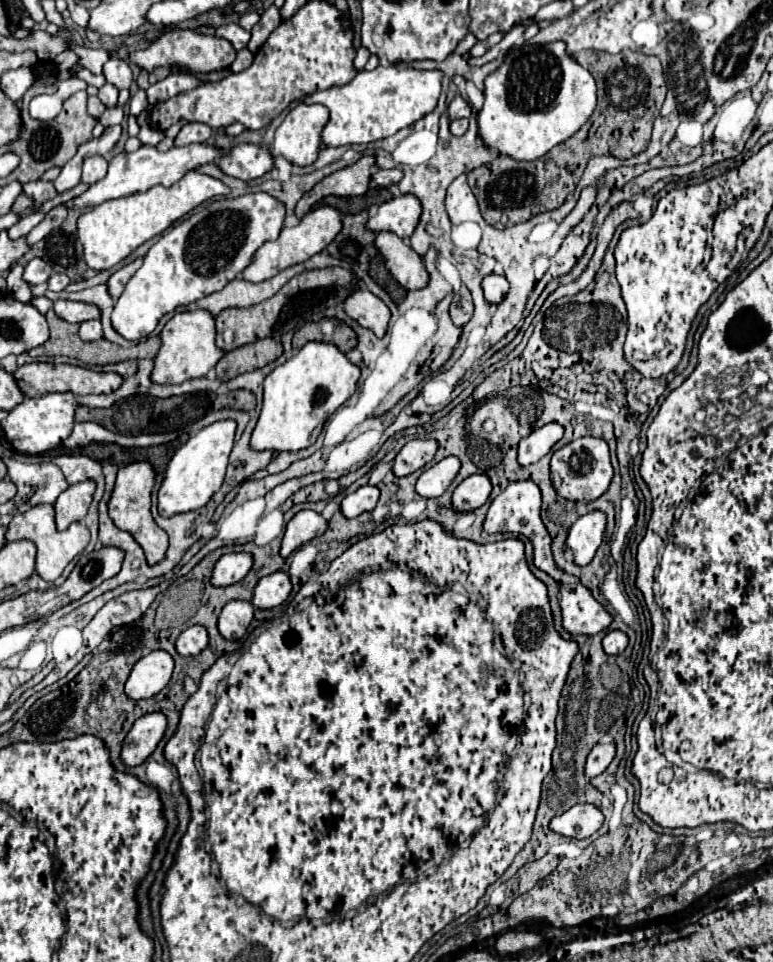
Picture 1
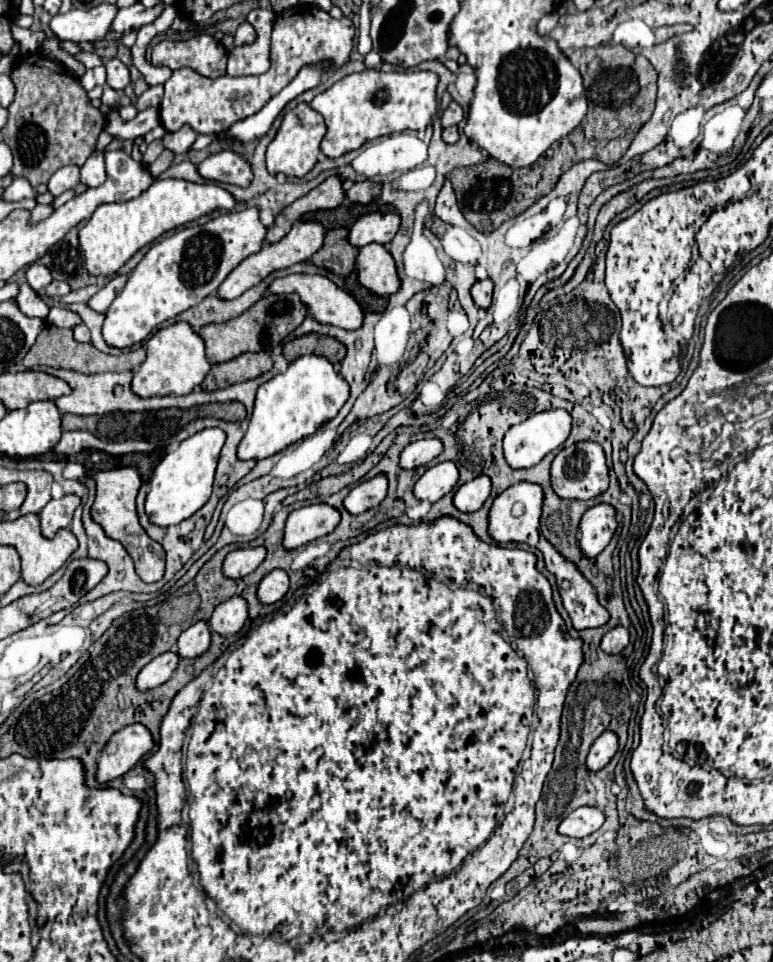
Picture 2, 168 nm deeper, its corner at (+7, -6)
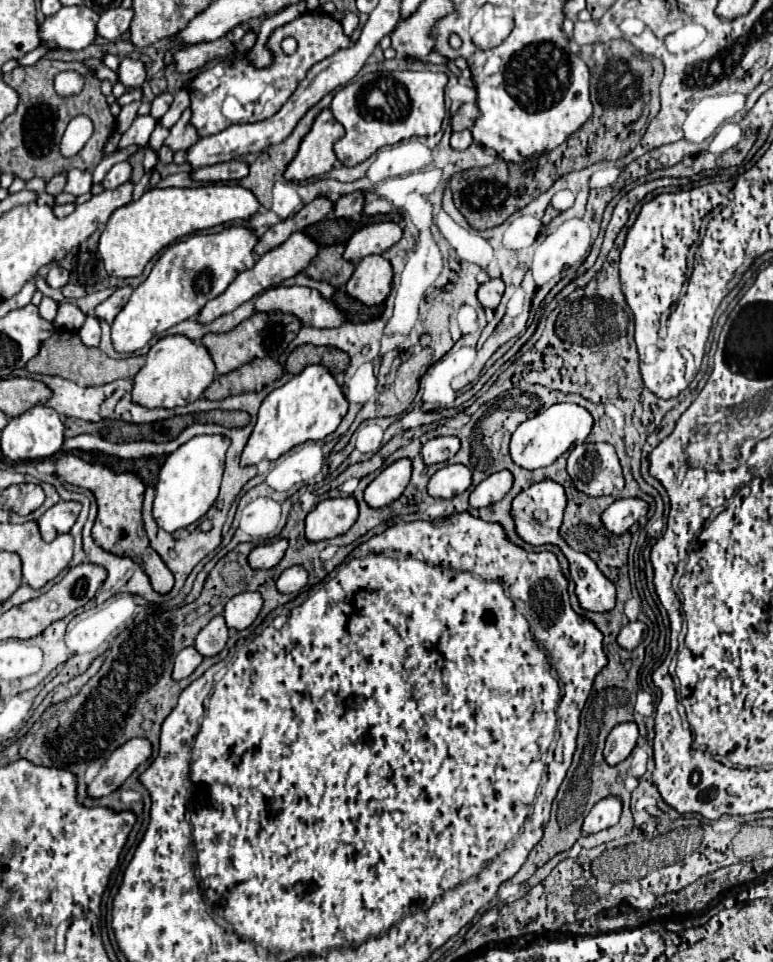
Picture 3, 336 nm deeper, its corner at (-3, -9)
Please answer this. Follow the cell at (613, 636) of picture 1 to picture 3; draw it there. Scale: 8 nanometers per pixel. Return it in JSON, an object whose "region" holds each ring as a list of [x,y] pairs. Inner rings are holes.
{"region":[[[632,621],[632,623],[628,623],[626,627],[622,627],[622,631],[620,631],[620,635],[618,635],[620,647],[624,647],[624,649],[628,649],[628,651],[632,651],[634,647],[638,647],[640,641],[642,641],[644,629],[646,629],[646,625],[644,625],[642,621]]]}

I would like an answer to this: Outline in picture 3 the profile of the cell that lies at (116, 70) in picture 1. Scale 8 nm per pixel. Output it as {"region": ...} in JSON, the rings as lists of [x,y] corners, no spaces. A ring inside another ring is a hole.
{"region":[[[126,57],[120,63],[118,75],[120,75],[120,83],[126,89],[130,89],[130,87],[134,89],[134,87],[138,87],[138,85],[142,85],[146,81],[146,67],[144,67],[144,63],[140,59]]]}

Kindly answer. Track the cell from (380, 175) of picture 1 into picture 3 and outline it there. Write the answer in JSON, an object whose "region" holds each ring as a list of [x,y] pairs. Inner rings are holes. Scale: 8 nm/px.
{"region":[[[350,193],[350,195],[344,195],[340,197],[336,203],[334,203],[334,211],[332,215],[334,217],[352,217],[352,215],[358,215],[364,207],[364,193]]]}

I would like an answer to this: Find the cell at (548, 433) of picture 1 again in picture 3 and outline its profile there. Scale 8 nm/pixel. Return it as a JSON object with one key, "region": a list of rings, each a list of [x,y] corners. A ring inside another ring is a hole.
{"region":[[[556,403],[550,409],[538,413],[536,417],[524,421],[512,435],[510,455],[512,461],[524,469],[540,469],[552,465],[562,453],[566,453],[574,443],[582,443],[592,429],[592,415],[574,403]]]}

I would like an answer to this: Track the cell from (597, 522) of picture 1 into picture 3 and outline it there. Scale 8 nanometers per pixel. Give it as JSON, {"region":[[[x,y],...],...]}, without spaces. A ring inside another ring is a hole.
{"region":[[[628,497],[628,499],[618,499],[614,501],[604,513],[602,513],[602,521],[606,525],[608,531],[620,535],[624,533],[628,527],[632,527],[640,517],[644,517],[648,513],[648,503],[644,499],[636,499],[636,497]]]}

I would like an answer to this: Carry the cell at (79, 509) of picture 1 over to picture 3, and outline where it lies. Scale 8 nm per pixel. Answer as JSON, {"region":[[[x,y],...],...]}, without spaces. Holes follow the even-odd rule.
{"region":[[[60,501],[54,507],[50,507],[40,519],[40,535],[44,541],[54,541],[58,535],[68,533],[80,513],[82,505],[78,501]]]}

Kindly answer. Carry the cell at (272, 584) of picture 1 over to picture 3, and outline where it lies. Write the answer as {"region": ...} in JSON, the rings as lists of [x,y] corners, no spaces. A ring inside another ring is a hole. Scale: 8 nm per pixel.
{"region":[[[300,565],[288,567],[276,581],[280,593],[298,593],[308,583],[308,571]]]}

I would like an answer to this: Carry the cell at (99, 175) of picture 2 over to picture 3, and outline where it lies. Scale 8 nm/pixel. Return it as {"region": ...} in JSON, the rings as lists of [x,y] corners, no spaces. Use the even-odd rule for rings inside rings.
{"region":[[[120,161],[108,171],[108,175],[104,177],[102,183],[104,183],[104,189],[116,189],[122,183],[128,183],[130,177],[132,177],[132,163],[130,161]]]}

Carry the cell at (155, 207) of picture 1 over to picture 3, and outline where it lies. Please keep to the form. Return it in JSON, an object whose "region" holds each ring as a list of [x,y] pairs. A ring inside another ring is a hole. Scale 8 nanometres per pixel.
{"region":[[[202,185],[194,189],[150,189],[138,201],[116,209],[102,231],[98,253],[106,265],[106,271],[114,277],[138,277],[148,261],[174,243],[176,239],[194,231],[204,231],[230,221],[250,221],[260,209],[260,203],[252,191],[240,185]]]}

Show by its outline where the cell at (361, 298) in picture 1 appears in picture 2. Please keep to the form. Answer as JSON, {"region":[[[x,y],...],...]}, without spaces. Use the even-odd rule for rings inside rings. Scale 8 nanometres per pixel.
{"region":[[[290,274],[290,276],[274,280],[270,284],[268,292],[272,292],[272,294],[298,292],[302,302],[308,306],[308,312],[322,324],[332,324],[332,326],[338,326],[338,328],[344,328],[344,330],[356,330],[356,328],[362,328],[362,324],[364,324],[364,310],[356,302],[356,298],[348,290],[336,286],[326,276],[320,276],[320,274]]]}

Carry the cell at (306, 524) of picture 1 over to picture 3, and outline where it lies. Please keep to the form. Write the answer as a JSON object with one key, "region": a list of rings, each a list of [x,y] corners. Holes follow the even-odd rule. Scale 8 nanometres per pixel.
{"region":[[[354,497],[324,499],[306,517],[306,539],[324,541],[344,535],[358,519],[358,503]]]}

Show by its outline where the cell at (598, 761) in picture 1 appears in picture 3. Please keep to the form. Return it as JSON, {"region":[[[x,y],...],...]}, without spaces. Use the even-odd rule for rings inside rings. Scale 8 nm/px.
{"region":[[[628,721],[628,723],[620,723],[618,727],[612,729],[612,733],[606,739],[606,747],[604,747],[604,759],[608,765],[618,765],[620,761],[624,761],[630,751],[636,747],[638,743],[638,725]]]}

